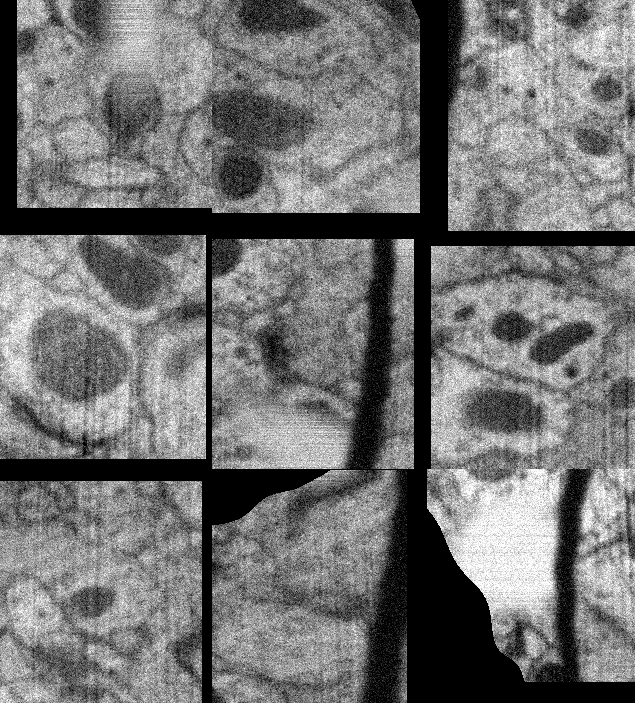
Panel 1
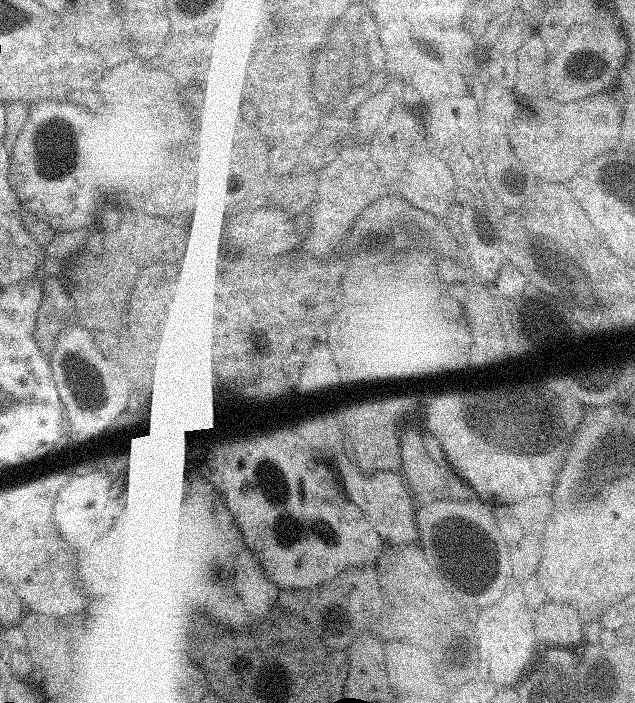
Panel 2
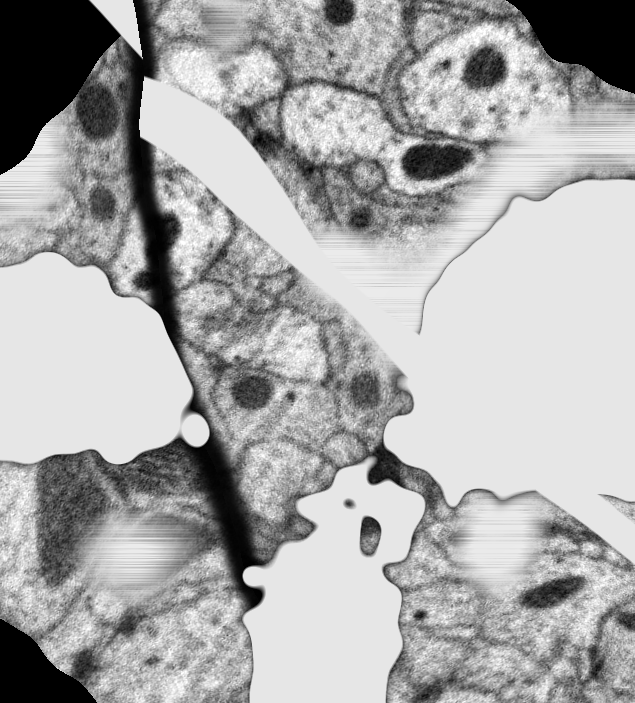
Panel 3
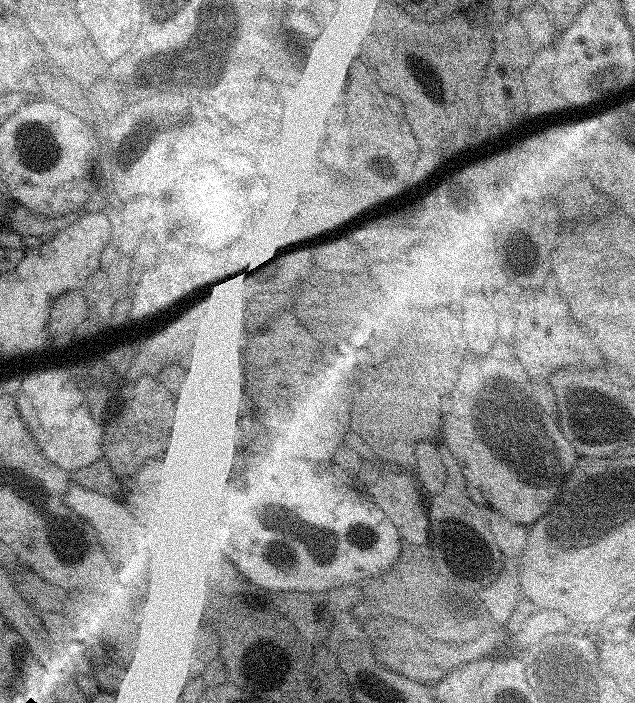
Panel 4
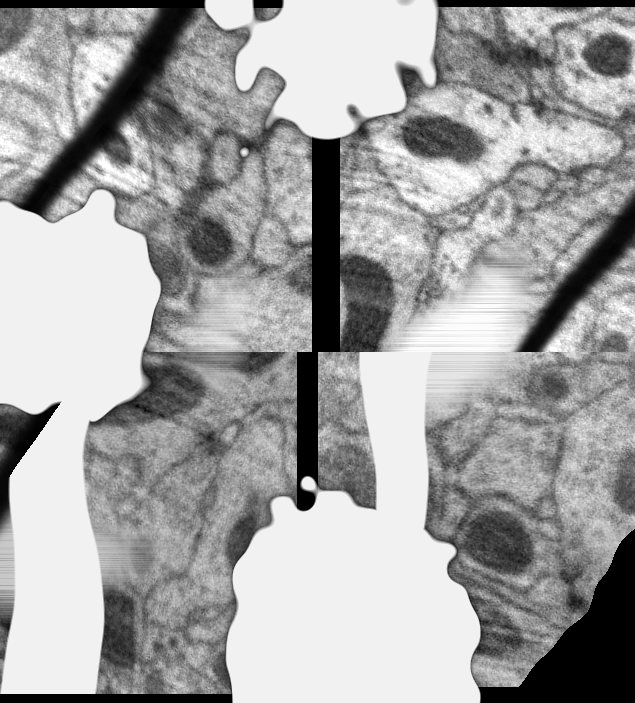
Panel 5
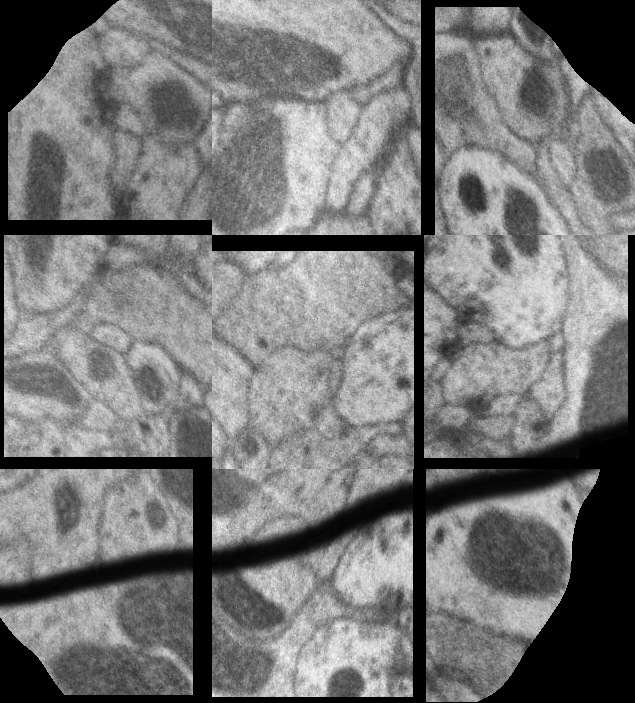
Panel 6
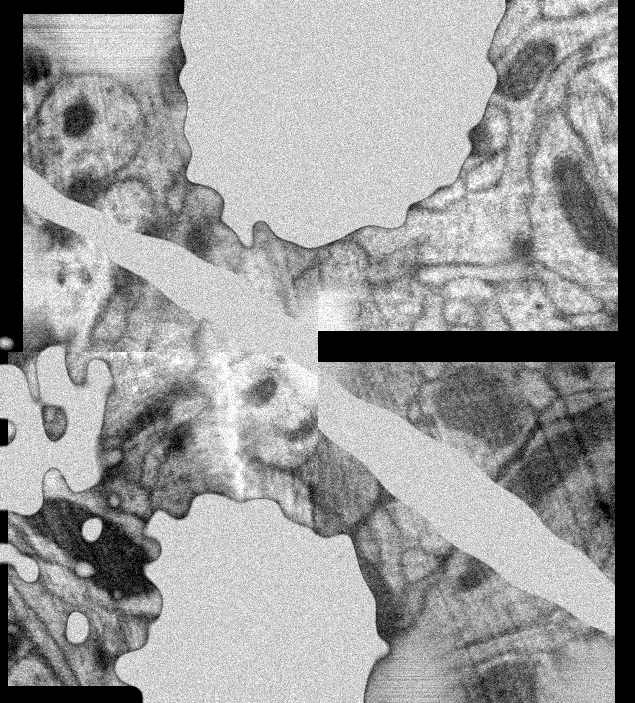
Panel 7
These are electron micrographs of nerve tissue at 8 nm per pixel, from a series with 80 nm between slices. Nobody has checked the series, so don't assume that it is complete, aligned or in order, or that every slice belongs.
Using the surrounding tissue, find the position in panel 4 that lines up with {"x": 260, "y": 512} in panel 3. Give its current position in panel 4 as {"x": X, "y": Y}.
{"x": 463, "y": 269}

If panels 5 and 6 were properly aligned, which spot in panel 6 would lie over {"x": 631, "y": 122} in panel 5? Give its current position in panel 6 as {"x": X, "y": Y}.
{"x": 323, "y": 612}

